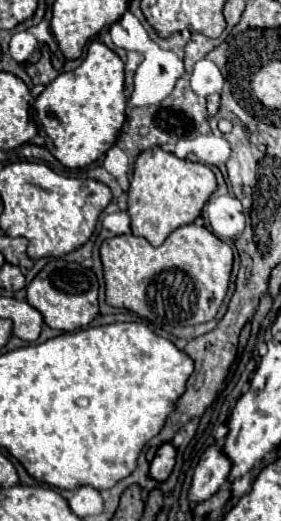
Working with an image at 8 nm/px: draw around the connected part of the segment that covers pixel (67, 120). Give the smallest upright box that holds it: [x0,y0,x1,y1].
[35,41,125,169]

